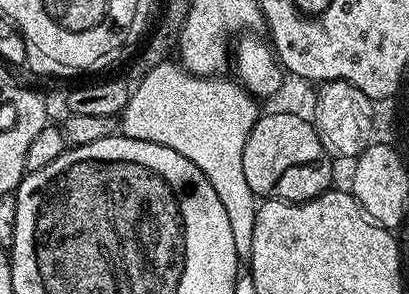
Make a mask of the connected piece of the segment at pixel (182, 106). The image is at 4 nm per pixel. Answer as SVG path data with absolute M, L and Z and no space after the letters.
M166 60L135 82L124 112L118 118L118 129L130 139L158 143L170 147L170 151L178 151L178 155L186 155L186 159L206 175L230 219L234 247L241 262L248 263L254 247L258 198L250 191L250 183L246 183L246 174L242 172L242 151L262 109L256 106L259 105L257 98L243 85L235 80L220 80L224 79L196 77L175 60Z

